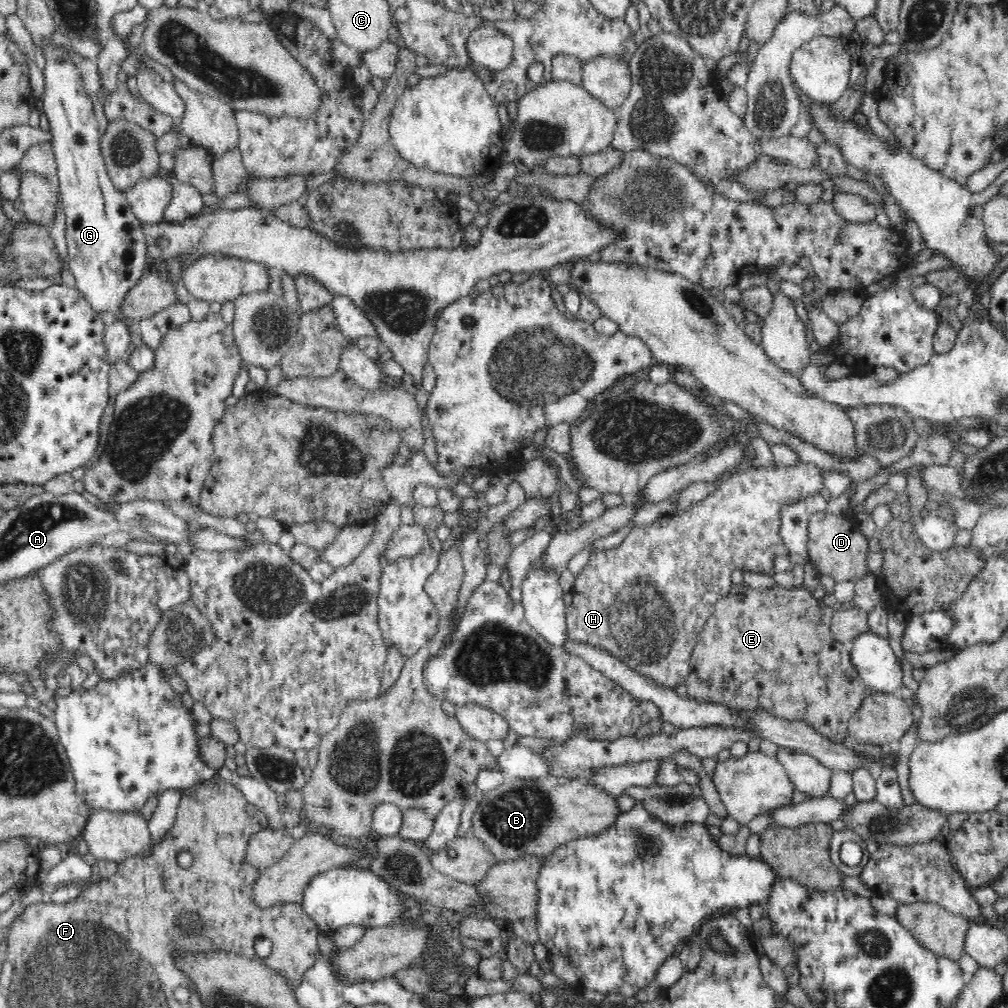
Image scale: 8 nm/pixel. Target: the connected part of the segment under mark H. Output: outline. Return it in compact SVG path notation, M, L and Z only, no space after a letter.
M798 462L795 466L758 466L755 468L751 464L744 463L737 469L723 477L721 484L718 485L706 498L699 500L696 504L692 503L689 507L677 511L674 514L662 515L652 520L650 526L634 527L630 534L624 538L624 542L616 549L600 550L593 553L588 558L588 563L580 570L580 574L575 578L575 584L571 591L572 603L566 607L566 623L568 623L569 641L573 644L587 644L595 646L598 650L607 652L614 660L621 662L626 668L638 672L642 677L650 678L663 686L676 689L678 686L687 684L690 676L689 658L697 641L701 638L701 632L704 628L707 618L713 611L716 601L726 598L731 589L730 576L741 570L743 572L770 572L772 568L771 558L774 555L784 553L789 555L778 530L779 508L786 503L794 502L808 493L822 492L823 484L820 479L820 468L813 466L811 463Z

